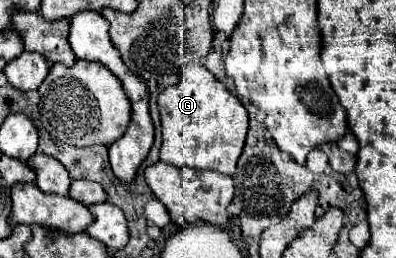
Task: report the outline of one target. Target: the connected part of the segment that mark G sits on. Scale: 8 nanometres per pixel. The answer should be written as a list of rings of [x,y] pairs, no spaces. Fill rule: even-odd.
[[[186,65],[178,83],[158,95],[162,149],[160,161],[176,167],[210,169],[232,175],[248,133],[248,113],[204,65]]]

